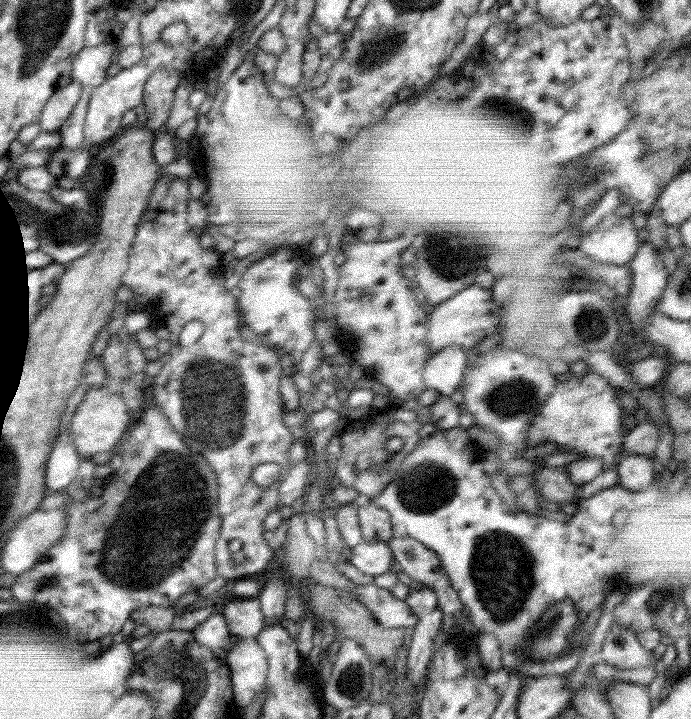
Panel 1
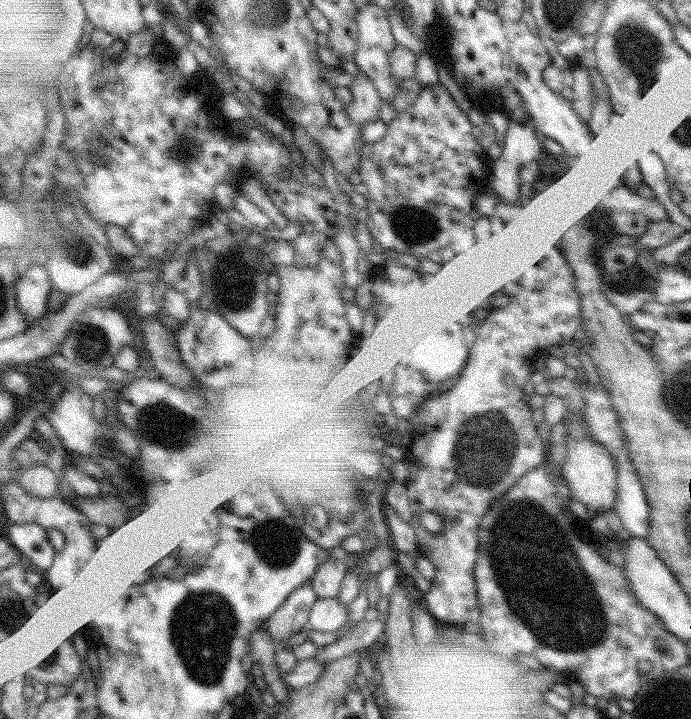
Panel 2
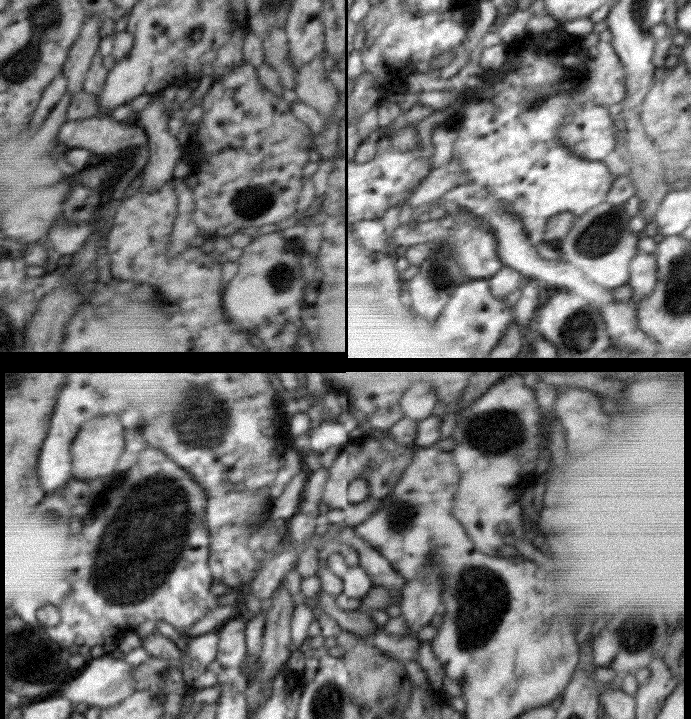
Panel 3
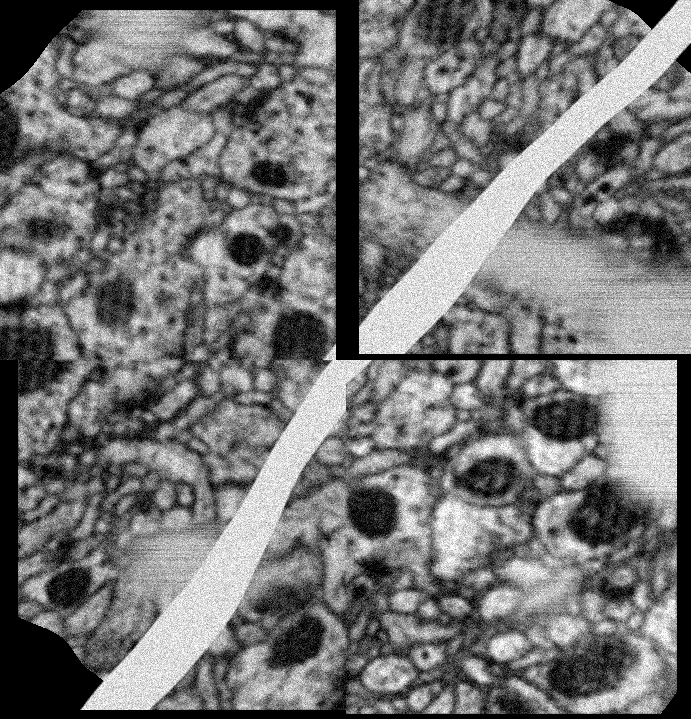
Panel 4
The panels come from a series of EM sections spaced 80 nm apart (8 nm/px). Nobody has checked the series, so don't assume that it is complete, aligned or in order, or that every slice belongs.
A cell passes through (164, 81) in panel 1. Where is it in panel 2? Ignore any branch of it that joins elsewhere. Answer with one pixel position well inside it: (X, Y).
(520, 147)

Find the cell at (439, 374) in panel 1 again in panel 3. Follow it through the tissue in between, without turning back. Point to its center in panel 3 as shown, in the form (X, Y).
(420, 401)

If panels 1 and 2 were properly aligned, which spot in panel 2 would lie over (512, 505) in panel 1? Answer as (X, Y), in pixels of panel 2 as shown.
(193, 560)

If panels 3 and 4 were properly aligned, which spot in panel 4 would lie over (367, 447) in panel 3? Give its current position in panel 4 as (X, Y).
(268, 416)

